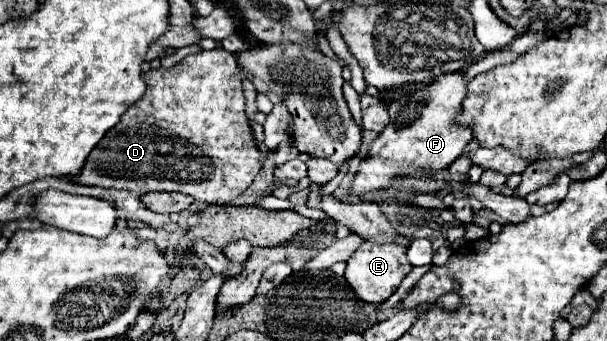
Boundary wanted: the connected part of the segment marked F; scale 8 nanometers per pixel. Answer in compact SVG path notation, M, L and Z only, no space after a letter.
M443 73L429 85L393 101L389 105L391 123L371 143L367 163L359 167L351 193L363 195L373 189L383 189L395 175L415 175L415 169L443 169L449 167L473 139L473 129L455 123L457 115L463 113L463 99L467 95L465 73Z

